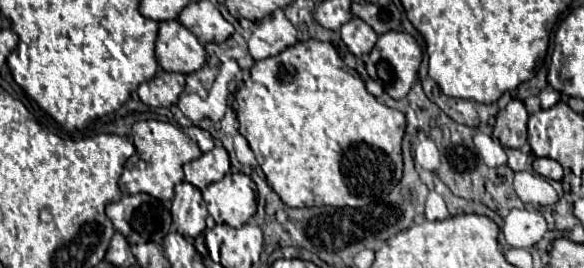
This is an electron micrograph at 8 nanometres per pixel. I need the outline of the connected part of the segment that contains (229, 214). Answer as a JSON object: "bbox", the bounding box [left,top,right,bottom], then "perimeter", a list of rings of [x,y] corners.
{"bbox":[202,173,257,227],"perimeter":[[[245,173],[226,175],[202,191],[202,197],[216,224],[243,227],[257,211],[255,183]]]}

